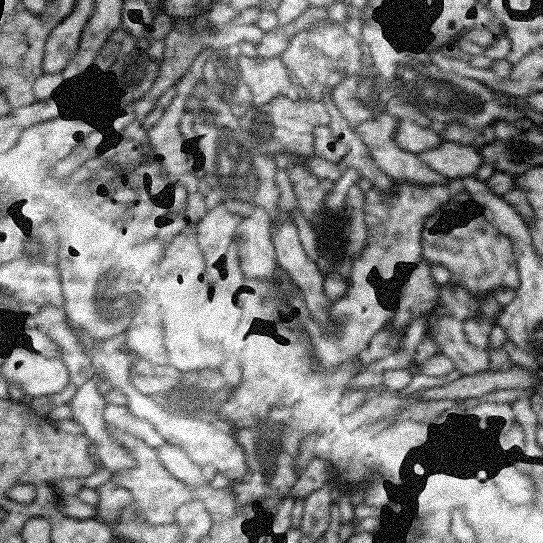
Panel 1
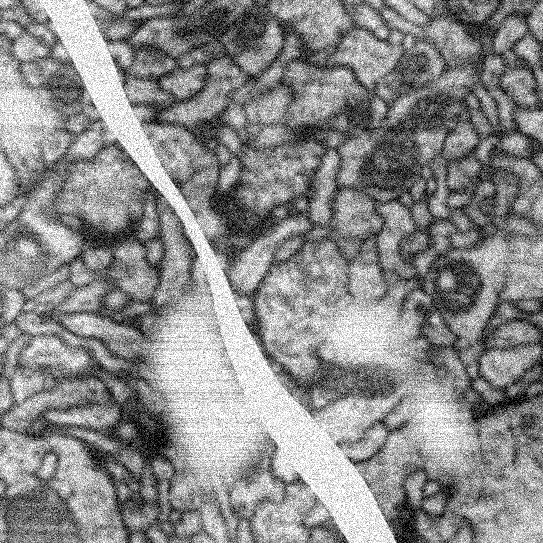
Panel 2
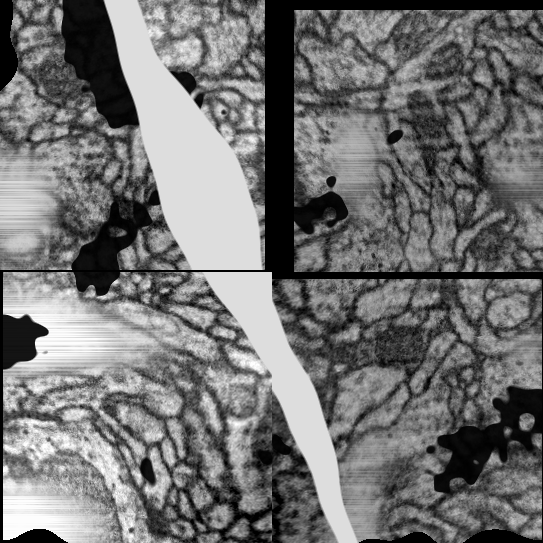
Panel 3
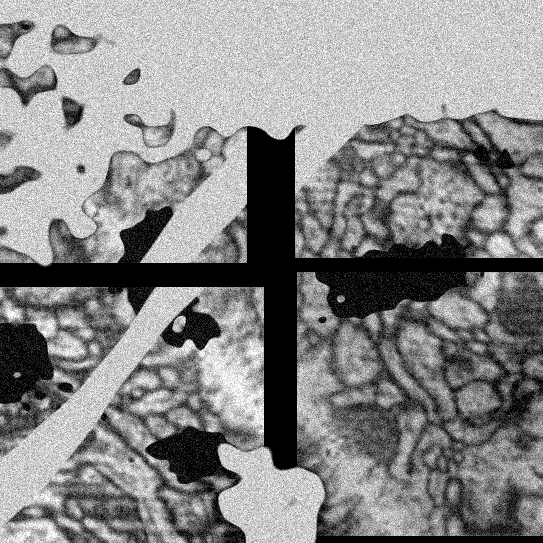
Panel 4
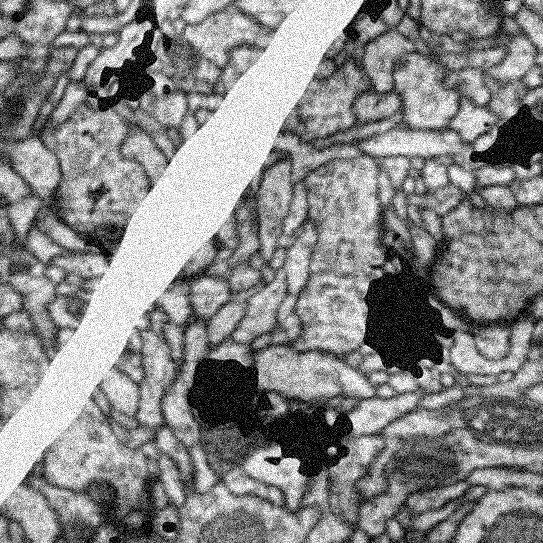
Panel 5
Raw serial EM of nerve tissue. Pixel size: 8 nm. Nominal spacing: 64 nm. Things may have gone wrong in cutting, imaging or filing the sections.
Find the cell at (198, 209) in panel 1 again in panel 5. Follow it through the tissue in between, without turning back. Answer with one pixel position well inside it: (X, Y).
(210, 297)

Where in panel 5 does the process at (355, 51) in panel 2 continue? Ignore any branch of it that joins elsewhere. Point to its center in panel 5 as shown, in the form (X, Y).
(210, 39)

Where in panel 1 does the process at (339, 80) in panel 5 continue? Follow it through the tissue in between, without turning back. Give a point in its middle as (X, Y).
(289, 126)

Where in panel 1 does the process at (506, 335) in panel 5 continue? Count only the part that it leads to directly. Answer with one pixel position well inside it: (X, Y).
(437, 366)

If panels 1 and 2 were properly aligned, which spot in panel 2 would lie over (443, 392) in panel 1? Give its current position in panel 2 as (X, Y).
(109, 331)

